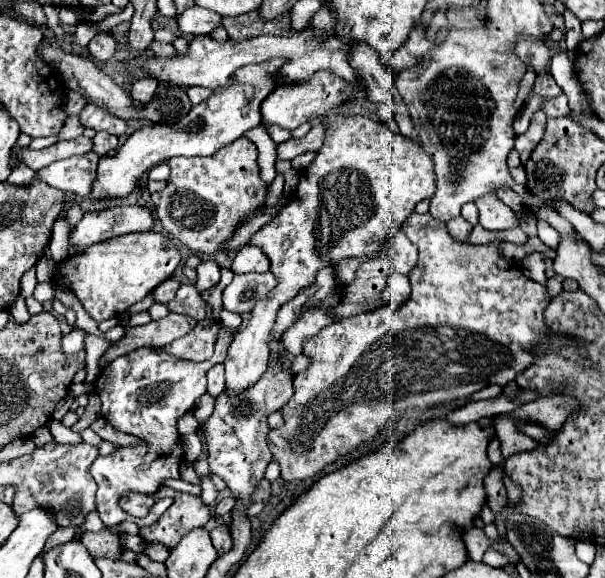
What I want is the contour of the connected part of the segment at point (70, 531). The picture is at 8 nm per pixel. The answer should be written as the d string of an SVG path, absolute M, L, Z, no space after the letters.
M69 526L69 528L57 528L51 536L49 536L49 540L47 540L47 544L45 544L45 548L43 548L43 552L47 552L47 550L51 550L51 548L55 548L55 546L61 546L61 544L65 544L69 538L73 538L75 536L75 532L79 532L76 526Z

